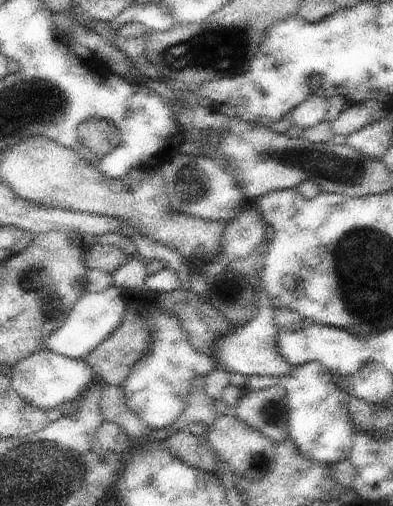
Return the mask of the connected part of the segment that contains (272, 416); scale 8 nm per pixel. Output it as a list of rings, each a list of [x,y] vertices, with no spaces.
[[[272,384],[266,390],[244,389],[239,405],[231,413],[277,445],[285,441],[289,437],[289,416],[284,387]]]

